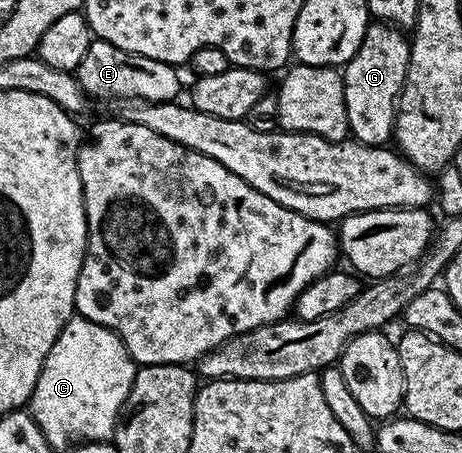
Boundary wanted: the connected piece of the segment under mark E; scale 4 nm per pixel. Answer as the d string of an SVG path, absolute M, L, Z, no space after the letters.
M95 39L89 45L89 53L81 61L77 78L83 94L95 99L123 99L145 103L169 103L179 91L179 75L174 66L149 57L125 53L103 39Z

